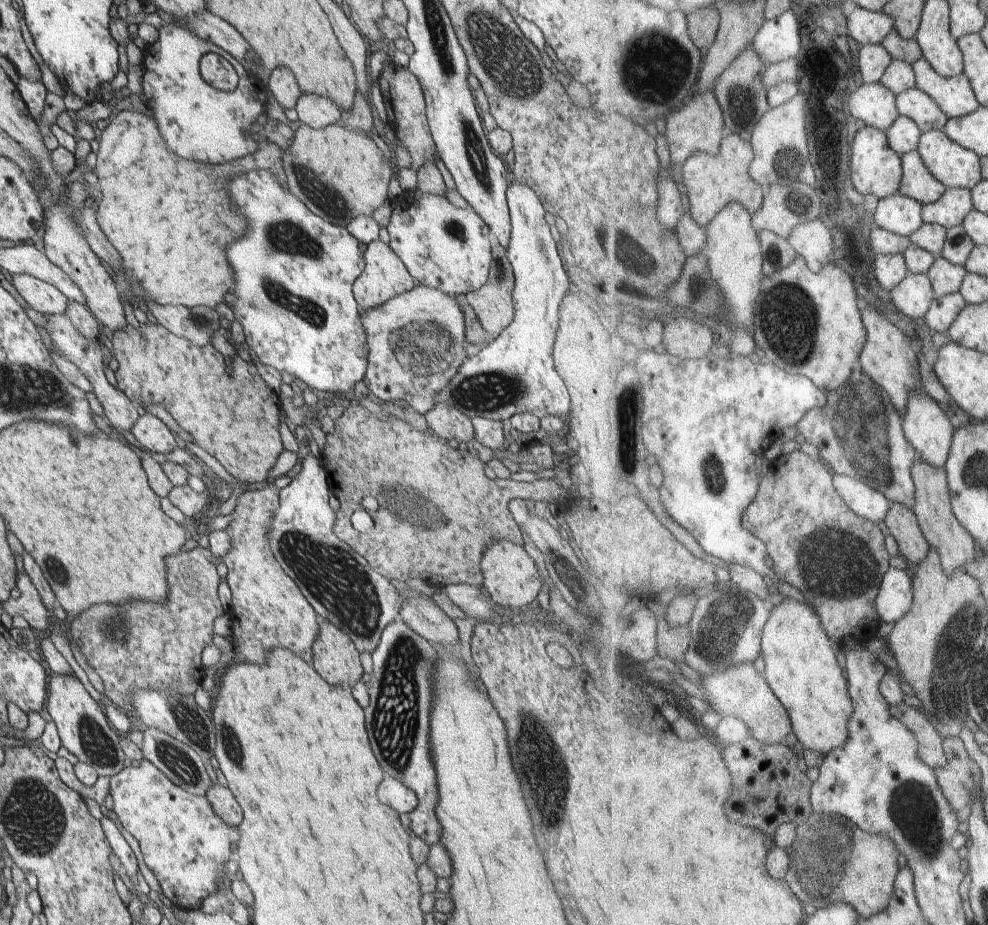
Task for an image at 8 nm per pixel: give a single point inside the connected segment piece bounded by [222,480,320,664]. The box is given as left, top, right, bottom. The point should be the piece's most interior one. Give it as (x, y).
(268, 610)

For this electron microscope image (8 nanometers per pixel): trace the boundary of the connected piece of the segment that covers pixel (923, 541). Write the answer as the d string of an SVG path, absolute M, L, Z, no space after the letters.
M894 502L886 523L900 545L901 554L909 562L920 565L928 558L934 546L926 536L914 507L905 502Z

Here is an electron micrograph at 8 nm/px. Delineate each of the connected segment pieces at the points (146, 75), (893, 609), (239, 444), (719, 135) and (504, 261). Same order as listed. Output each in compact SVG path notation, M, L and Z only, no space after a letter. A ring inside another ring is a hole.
M171 23L162 26L159 30L158 40L150 46L146 46L143 52L143 96L147 106L155 113L154 118L159 124L159 129L168 146L180 154L182 158L190 158L190 160L200 160L200 162L228 162L240 156L252 154L257 150L256 142L250 137L250 126L256 121L257 116L266 112L267 104L267 87L261 80L251 75L231 54L222 50L210 41L204 40L196 33L186 29L180 24ZM207 52L216 52L222 58L226 58L228 62L236 69L239 74L239 83L236 90L232 92L224 92L216 90L210 86L200 75L199 62L200 58Z
M892 567L877 605L886 622L899 623L915 607L915 578L906 569Z
M160 323L126 325L110 335L108 341L113 356L119 362L115 372L116 386L136 405L160 404L173 420L194 438L195 443L214 456L226 470L243 484L262 482L285 449L280 439L280 409L278 394L262 382L252 360L246 361L237 354L232 361L234 375L226 373L226 360L212 343L195 345L191 340L172 334Z
M714 90L700 92L700 94L696 94L696 98L692 98L692 104L688 104L686 110L678 110L670 116L670 128L666 130L666 136L670 138L668 143L672 144L672 154L678 164L684 164L686 158L690 158L697 150L702 151L702 148L713 155L721 151L728 128L726 128L724 108L716 94L717 92Z
M500 243L494 244L491 253L492 264L486 284L466 296L482 328L497 337L514 319L515 276L507 250Z

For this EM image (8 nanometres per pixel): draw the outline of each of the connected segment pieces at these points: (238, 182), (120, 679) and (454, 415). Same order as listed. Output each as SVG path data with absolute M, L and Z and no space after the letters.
M264 169L250 171L246 176L236 178L234 182L230 182L228 188L230 188L228 192L232 196L232 202L240 208L240 212L250 222L246 236L242 240L230 244L226 254L228 254L230 264L234 266L233 275L236 276L236 288L233 287L232 290L232 293L237 298L234 304L235 318L243 326L245 343L248 344L251 354L262 364L272 366L272 368L276 368L280 372L289 372L292 376L296 376L296 379L300 379L302 382L308 384L311 389L320 390L320 392L346 392L348 388L354 388L356 383L363 380L368 364L367 348L365 347L367 343L365 328L361 323L361 310L353 295L353 284L361 275L365 265L363 253L360 252L360 243L348 232L347 227L329 223L327 220L322 220L320 216L316 216L316 214L310 212L292 193L288 192L288 190L282 190L274 175Z
M200 545L188 552L179 552L173 555L168 555L165 558L166 578L167 578L167 599L163 603L155 603L154 601L145 601L142 599L130 599L120 603L119 605L104 603L95 604L89 606L83 613L72 622L70 625L71 630L74 630L74 634L80 634L78 640L80 640L80 646L82 646L82 652L86 656L86 660L92 664L92 668L100 674L100 678L104 680L104 686L106 686L106 696L116 704L119 710L126 712L132 712L135 710L133 705L133 693L138 689L152 689L153 691L177 691L181 695L193 695L197 688L200 688L201 679L204 676L204 670L202 667L202 650L206 646L213 644L212 636L214 635L214 620L218 616L222 616L224 609L220 603L218 597L218 584L220 582L218 571L216 567L218 560L213 558L213 554L209 552L209 549L204 549Z
M436 403L426 414L427 426L441 439L468 442L475 432L471 418L448 404Z

